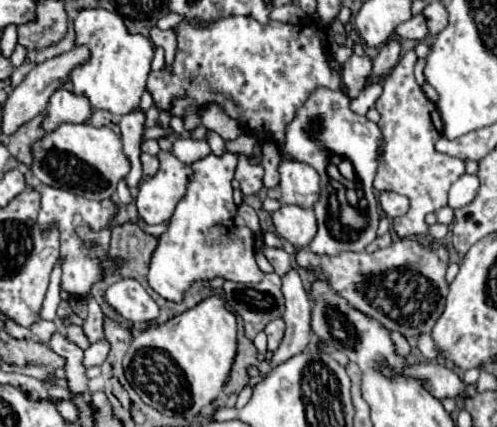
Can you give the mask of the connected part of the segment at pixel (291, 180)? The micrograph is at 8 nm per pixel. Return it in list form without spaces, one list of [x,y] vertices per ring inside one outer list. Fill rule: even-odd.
[[[285,159],[279,165],[281,203],[313,207],[319,201],[319,173],[301,161]]]

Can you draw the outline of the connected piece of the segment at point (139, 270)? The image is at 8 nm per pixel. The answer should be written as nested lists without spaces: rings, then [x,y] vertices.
[[[127,221],[123,225],[111,227],[111,247],[109,255],[123,259],[123,265],[103,281],[99,281],[93,289],[91,295],[93,299],[101,305],[105,315],[111,315],[113,309],[103,299],[103,293],[109,285],[113,285],[119,279],[137,279],[141,285],[147,285],[147,267],[151,261],[151,251],[155,251],[157,239],[143,233],[135,223]]]

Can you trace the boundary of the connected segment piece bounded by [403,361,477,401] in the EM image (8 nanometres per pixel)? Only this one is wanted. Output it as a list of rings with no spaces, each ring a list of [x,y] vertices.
[[[411,363],[403,367],[403,375],[421,381],[421,385],[439,401],[443,399],[471,399],[477,395],[475,383],[465,383],[453,369],[441,363]]]

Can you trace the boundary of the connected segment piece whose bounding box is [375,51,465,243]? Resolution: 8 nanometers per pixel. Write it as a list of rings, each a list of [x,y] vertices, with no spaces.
[[[407,51],[383,81],[383,95],[379,97],[375,109],[381,113],[381,121],[377,125],[385,139],[385,151],[375,175],[375,189],[399,193],[411,201],[409,211],[403,217],[393,219],[391,231],[401,239],[419,237],[417,241],[425,243],[423,237],[429,235],[425,215],[435,213],[447,205],[447,191],[453,181],[465,173],[465,163],[435,151],[435,143],[443,133],[443,123],[435,103],[425,97],[413,77],[415,63],[415,51]]]

